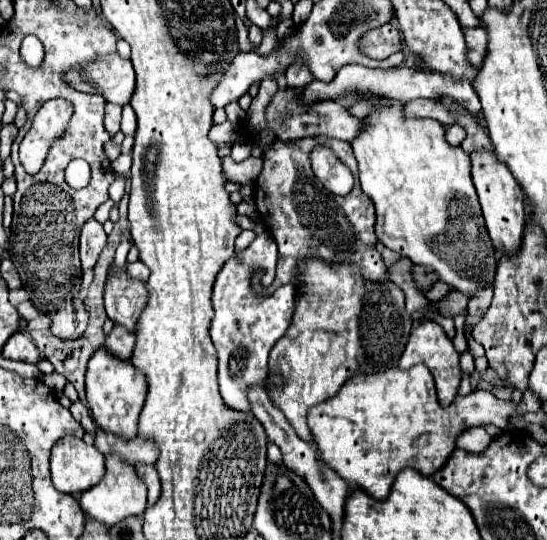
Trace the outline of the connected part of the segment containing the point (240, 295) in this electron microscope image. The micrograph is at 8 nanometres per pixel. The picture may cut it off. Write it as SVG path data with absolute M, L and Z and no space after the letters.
M267 233L257 235L247 250L233 256L219 272L213 288L215 318L211 324L211 338L219 356L219 388L227 406L235 410L249 410L245 396L247 386L263 384L267 380L267 358L273 344L285 334L295 306L296 288L292 284L280 286L273 296L257 298L251 292L249 278L255 268L277 264L277 244Z

